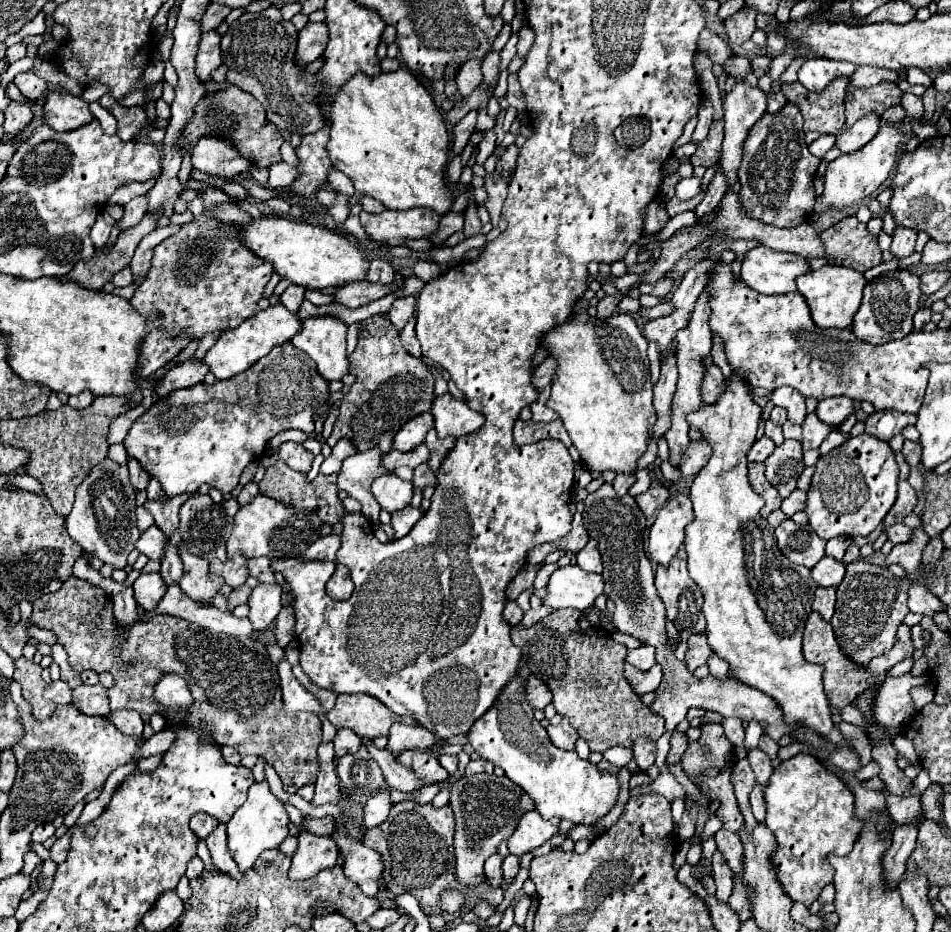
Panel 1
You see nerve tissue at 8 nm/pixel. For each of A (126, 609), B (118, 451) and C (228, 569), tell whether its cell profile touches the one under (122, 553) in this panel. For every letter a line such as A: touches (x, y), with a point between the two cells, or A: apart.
A: apart
B: touches (115, 461)
C: apart

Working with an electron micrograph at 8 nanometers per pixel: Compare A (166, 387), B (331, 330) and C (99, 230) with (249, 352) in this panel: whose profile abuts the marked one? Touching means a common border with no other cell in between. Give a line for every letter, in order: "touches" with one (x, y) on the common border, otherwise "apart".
A: touches (205, 365)
B: touches (298, 331)
C: apart

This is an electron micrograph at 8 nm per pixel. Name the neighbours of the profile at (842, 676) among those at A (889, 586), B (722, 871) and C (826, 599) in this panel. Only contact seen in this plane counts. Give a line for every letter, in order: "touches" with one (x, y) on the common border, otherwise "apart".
A: touches (854, 661)
B: apart
C: touches (821, 615)

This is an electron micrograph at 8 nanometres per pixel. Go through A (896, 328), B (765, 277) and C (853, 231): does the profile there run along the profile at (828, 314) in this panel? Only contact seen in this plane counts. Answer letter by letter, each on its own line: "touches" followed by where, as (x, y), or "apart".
A: touches (860, 304)
B: touches (798, 277)
C: touches (846, 267)

